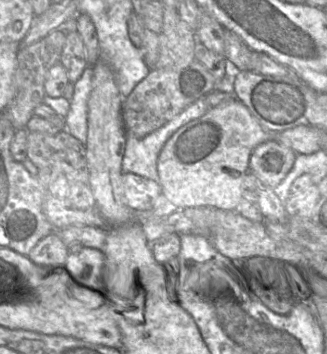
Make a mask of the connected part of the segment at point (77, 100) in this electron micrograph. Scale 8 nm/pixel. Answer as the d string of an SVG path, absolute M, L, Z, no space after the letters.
M88 66L73 84L74 92L70 100L70 109L64 117L65 130L82 144L86 144L88 138L88 99L92 89L92 77L92 67Z

